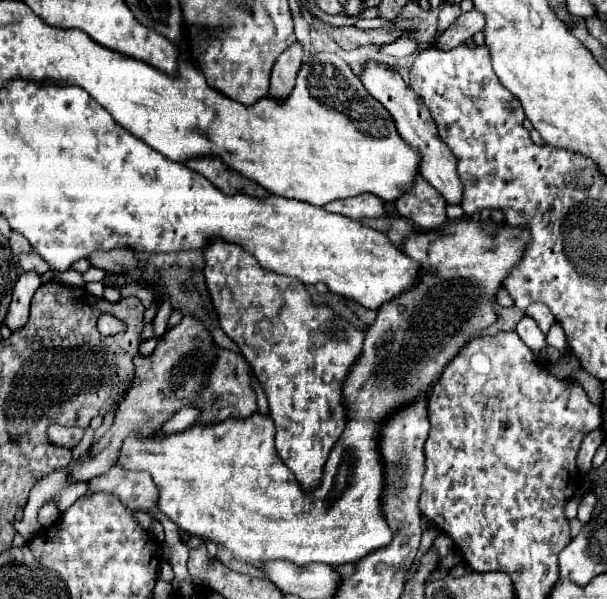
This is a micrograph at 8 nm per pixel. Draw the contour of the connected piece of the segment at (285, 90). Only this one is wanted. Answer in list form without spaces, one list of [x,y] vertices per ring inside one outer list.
[[[294,42],[288,50],[284,50],[284,54],[280,54],[280,58],[276,60],[276,66],[272,68],[272,76],[270,76],[268,94],[272,98],[286,98],[292,92],[296,72],[302,64],[302,54],[304,54],[304,46],[300,42]]]

